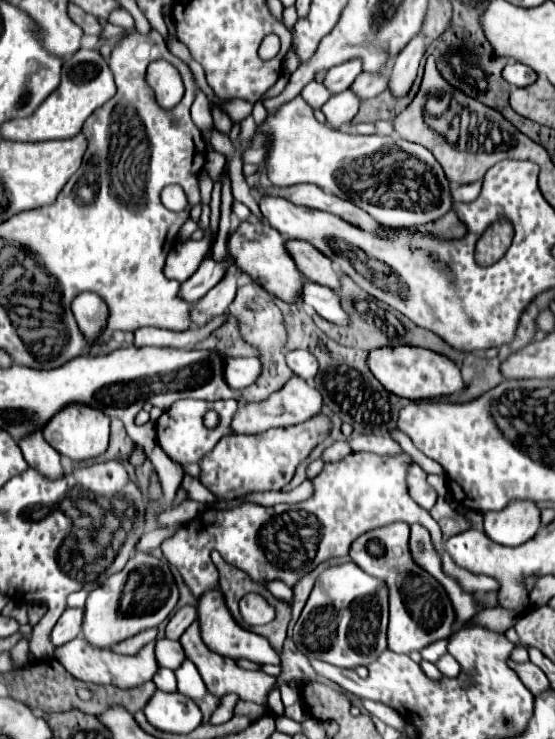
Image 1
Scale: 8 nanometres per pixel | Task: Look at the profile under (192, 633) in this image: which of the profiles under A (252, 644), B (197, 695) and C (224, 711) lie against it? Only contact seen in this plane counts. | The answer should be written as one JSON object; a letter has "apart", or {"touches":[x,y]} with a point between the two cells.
{"A":{"touches":[209,647]},"B":{"touches":[198,672]},"C":{"touches":[231,692]}}

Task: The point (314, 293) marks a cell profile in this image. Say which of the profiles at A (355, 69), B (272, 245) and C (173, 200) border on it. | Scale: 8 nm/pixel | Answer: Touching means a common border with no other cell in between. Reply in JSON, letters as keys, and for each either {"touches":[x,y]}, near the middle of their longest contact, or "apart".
{"A":"apart","B":{"touches":[301,291]},"C":"apart"}

